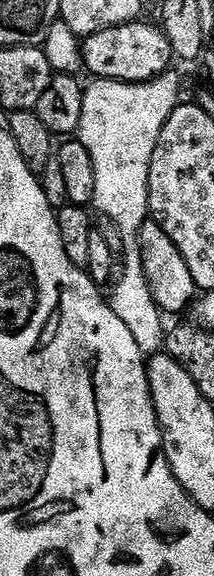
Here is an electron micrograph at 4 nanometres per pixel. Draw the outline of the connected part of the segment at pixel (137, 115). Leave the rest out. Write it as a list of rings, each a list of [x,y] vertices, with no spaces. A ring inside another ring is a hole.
[[[167,74],[139,84],[99,79],[95,79],[93,83],[91,88],[89,85],[84,91],[84,114],[80,114],[80,126],[76,139],[84,146],[84,150],[88,150],[89,156],[92,157],[92,166],[96,166],[96,194],[93,207],[99,208],[114,223],[114,228],[119,232],[117,235],[120,237],[120,271],[113,281],[114,293],[109,293],[108,303],[110,309],[116,314],[116,318],[120,318],[120,322],[128,326],[132,339],[136,341],[136,346],[140,346],[143,357],[149,358],[163,351],[168,328],[167,325],[162,325],[164,314],[156,306],[156,298],[144,274],[142,251],[138,245],[138,231],[142,229],[144,222],[150,216],[148,178],[152,166],[152,154],[156,150],[156,142],[160,142],[160,130],[164,130],[168,118],[180,103],[178,80],[174,74]]]

